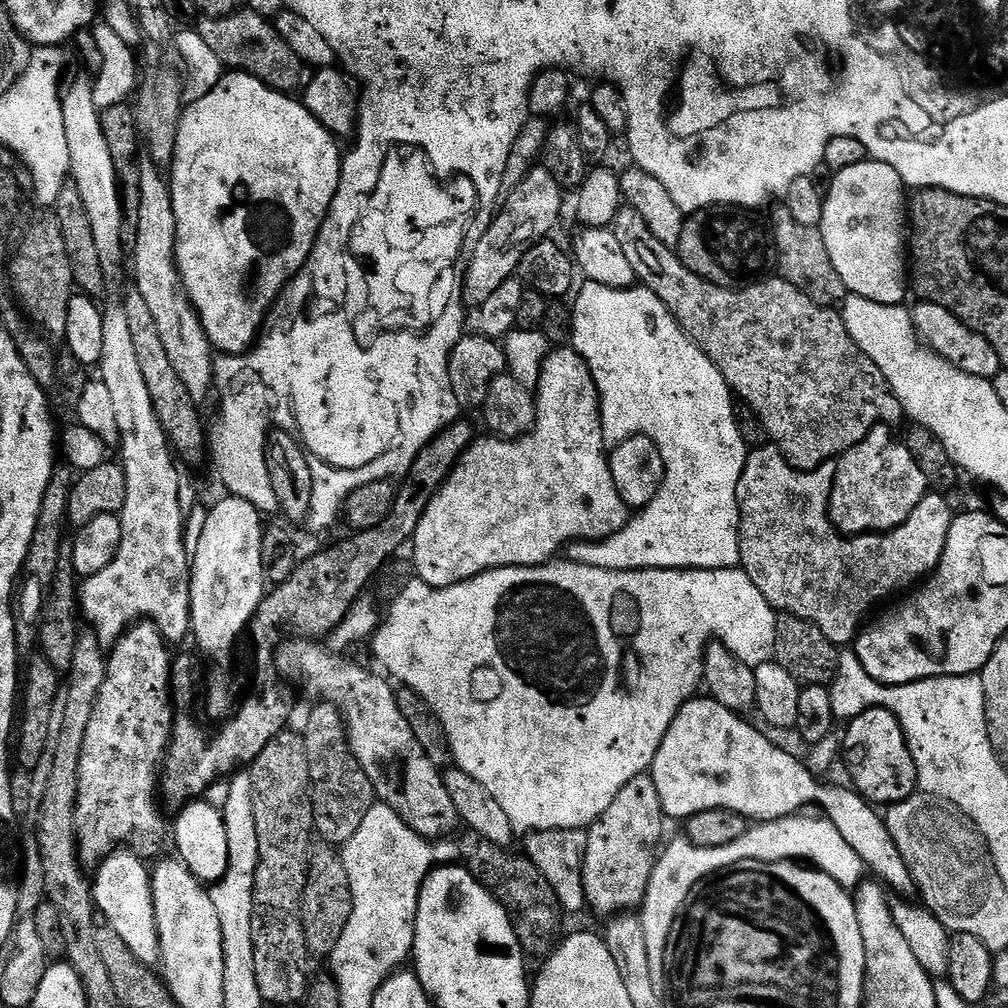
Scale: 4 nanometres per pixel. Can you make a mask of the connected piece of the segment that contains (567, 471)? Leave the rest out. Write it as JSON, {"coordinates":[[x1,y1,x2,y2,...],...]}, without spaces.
{"coordinates":[[556,346,551,349,542,362,542,374,538,378,538,386,534,390,536,397,536,425,525,436,515,440,506,440,491,434,473,440,472,445,461,454,456,469,448,475,448,481,434,494,430,506,426,506,426,514,422,514,422,522,418,522,418,530,411,538,412,560,416,563,415,575,422,581,435,588,449,588,455,584,466,582,470,578,480,576,492,568,534,568,537,564,546,564,559,548,567,546,571,540,596,540,603,542,608,537,618,534,628,525,630,509,622,502,622,494,618,494,618,486,614,486,614,478,610,474,608,456,604,447,602,422,600,421,600,395,596,389,594,378,584,361,571,346]]}

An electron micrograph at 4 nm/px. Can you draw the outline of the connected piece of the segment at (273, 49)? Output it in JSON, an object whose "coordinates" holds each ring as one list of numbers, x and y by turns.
{"coordinates":[[241,7,235,12,229,12,227,16,204,16,198,25,198,31,202,41,214,50,223,67,228,70,239,70,258,78,275,92,292,94,301,87,300,68,302,62,282,42,282,38,276,33,275,25,269,17,260,17,248,7]]}

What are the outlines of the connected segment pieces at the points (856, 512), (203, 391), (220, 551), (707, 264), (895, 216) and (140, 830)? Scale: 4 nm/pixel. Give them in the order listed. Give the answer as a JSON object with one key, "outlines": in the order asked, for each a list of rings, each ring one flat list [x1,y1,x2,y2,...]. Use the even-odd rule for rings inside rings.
{"outlines":[[[880,424,839,457,828,516,833,526,846,536,894,530,902,526,902,522,914,514,918,502,929,495,926,474,918,470,918,462,914,462,907,443,903,439,896,440,892,432,895,431,889,425]],[[150,159,139,161,140,168,140,201,136,204,136,244,130,249,130,268,136,279,134,291,142,294,142,298,158,326,158,334,162,338,162,347,170,358,178,378,182,378,182,386,190,394,190,398,203,402,214,388,212,370,214,367,214,349,208,340,206,330,198,318,195,306,190,302,190,294,180,277,176,265,176,249,174,247,174,221,172,218,172,189,169,183,160,177,161,169]],[[228,494,225,500,208,508,206,524,198,538,197,552,190,558,191,635,196,644,212,658,228,654,232,643,251,625,258,606,266,595,266,577,262,562,262,538,265,521,250,502]],[[724,206,717,207,715,212,716,224,704,210,691,213,685,219,678,249,680,261,703,280,723,288,746,288,760,283,771,273,768,272,771,268,773,271,777,259,771,227,765,221,763,224,756,214,729,211],[728,212,732,213,728,216]],[[874,159,858,162,858,166,850,166,846,170,835,173,831,177,827,192,824,193,824,209,822,210,822,222,820,223,820,233,826,242,826,251,830,254,830,262,834,262,834,270,838,270,838,278,848,287,849,293,853,296,861,296,870,302,879,304,899,304,903,305,904,295,910,292,910,264,906,259,906,185,904,179,886,162,878,162]],[[137,622,128,631,111,645,107,653,108,669,102,682,102,690,98,694,98,702,94,706,94,714,90,718,90,726,86,726,86,738,82,742,82,758,80,759,80,769,78,770,78,802,76,803,76,813,74,822,76,823,76,850,81,865,91,866,100,865,111,853,120,849,127,849,133,852,139,860,152,862,161,855,164,848,164,839,169,839,170,824,164,821,165,813,158,803,158,789,160,786,160,770,164,766,164,753,168,751,168,743,172,737,172,721,174,719,174,696,170,689,172,682,172,661,173,657,168,656,170,645,164,639,164,635,157,630,156,625,151,622]]]}

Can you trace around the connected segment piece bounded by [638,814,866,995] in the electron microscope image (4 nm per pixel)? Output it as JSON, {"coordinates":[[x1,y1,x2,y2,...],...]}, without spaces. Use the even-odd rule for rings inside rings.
{"coordinates":[[797,814,795,816,784,816,780,820,766,820,756,822,749,827,746,834,742,834,742,838,737,838,735,842,729,842,727,846,714,846,713,848,699,848,690,843,686,838,680,840,669,839,663,845,662,851,659,853,654,870,650,874,650,882,648,889,644,895,644,903,638,909,640,917,640,925,642,931,646,934,646,954,650,954,650,975,653,978,653,987,655,992,663,995,666,990,666,970,665,970,665,954,668,939,670,938,670,930,674,926,674,918,678,918,678,914,682,910,682,906,686,902,686,898,694,889,700,887,702,878,706,878,710,874,714,874,718,870,722,870,726,866,734,866,739,860,766,860,769,862,811,862,817,866,817,869,834,878,839,885,846,889,855,889,862,881,862,874,865,875,866,869,858,854,854,853,850,842,846,842,844,833,837,830,826,818,819,815,808,816,809,814]]}

